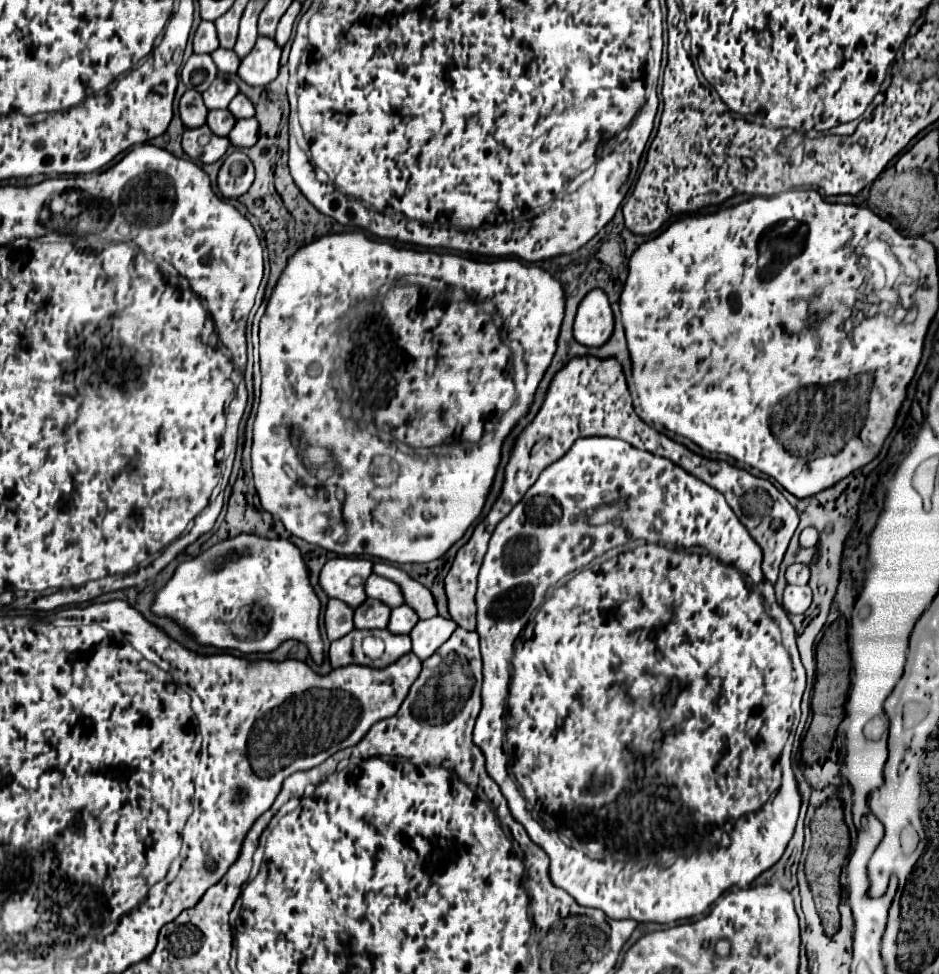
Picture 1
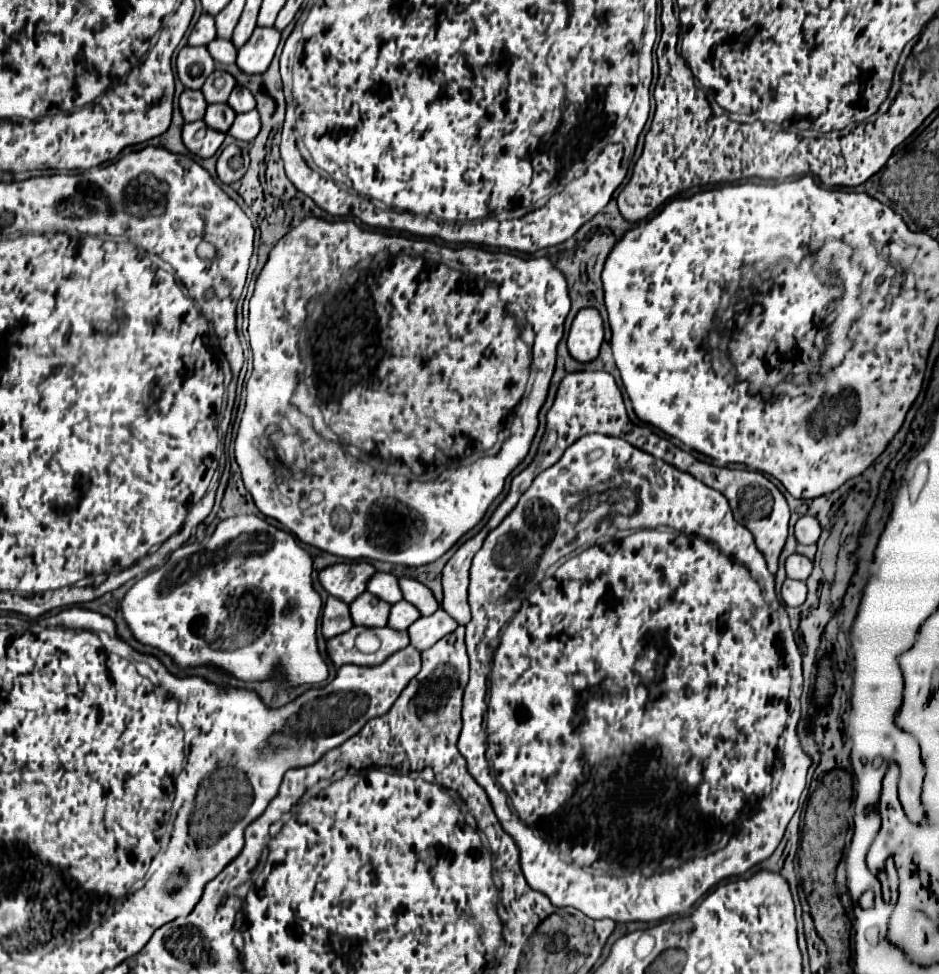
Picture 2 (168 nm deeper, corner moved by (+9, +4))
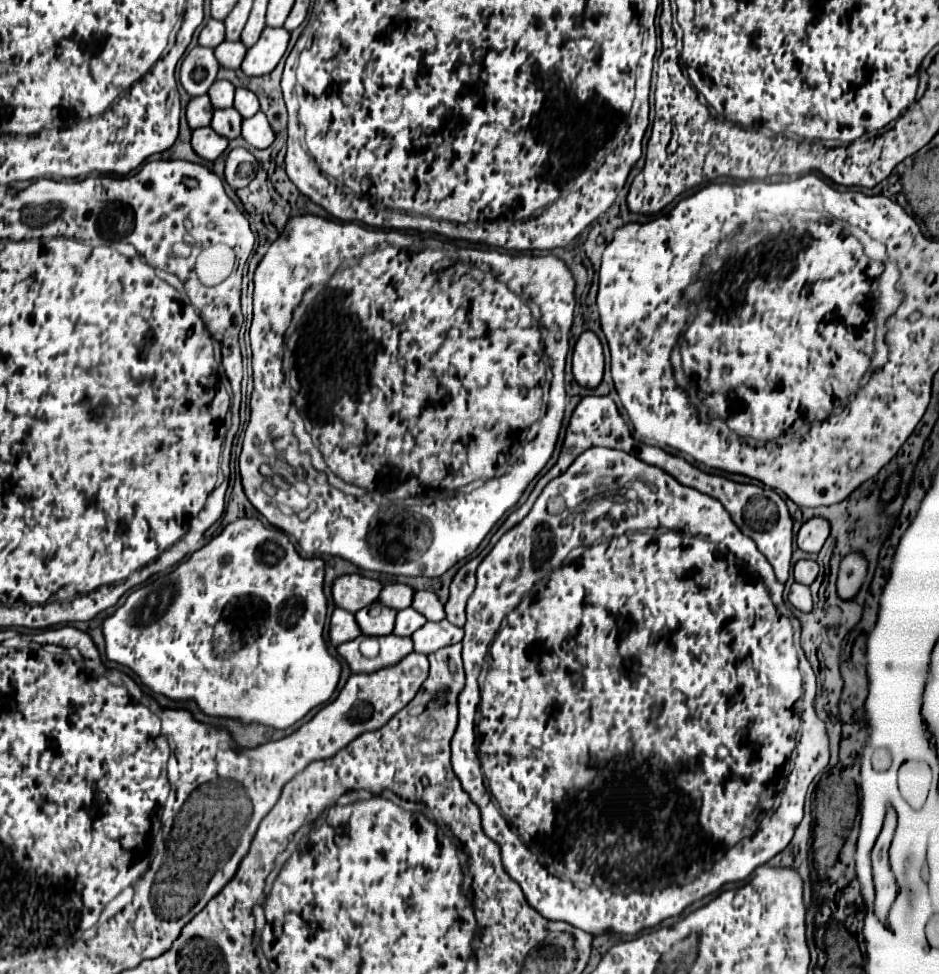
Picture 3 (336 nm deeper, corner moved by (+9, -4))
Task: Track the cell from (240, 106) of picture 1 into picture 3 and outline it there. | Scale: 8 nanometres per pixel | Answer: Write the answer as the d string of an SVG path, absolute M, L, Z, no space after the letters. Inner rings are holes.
M239 87L235 91L235 109L247 119L247 117L253 117L257 111L259 111L259 99L253 91L245 89L245 87Z

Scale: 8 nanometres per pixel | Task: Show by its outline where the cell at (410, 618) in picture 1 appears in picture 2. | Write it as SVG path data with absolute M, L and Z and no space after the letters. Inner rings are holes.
M399 601L395 605L391 605L391 613L389 613L389 627L391 629L407 629L413 621L417 621L421 617L421 613L409 603L409 601Z

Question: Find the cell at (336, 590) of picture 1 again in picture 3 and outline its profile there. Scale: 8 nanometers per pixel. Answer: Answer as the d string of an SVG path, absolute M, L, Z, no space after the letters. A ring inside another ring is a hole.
M343 575L333 583L335 605L351 613L363 609L365 605L377 601L383 585L375 579L363 575Z

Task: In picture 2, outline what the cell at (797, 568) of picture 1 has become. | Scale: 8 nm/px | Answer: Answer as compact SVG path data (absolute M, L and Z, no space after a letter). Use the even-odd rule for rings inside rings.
M797 553L789 555L787 561L785 561L785 571L787 571L787 577L789 579L805 581L811 575L811 569L813 569L811 559L807 559L803 555L797 555Z

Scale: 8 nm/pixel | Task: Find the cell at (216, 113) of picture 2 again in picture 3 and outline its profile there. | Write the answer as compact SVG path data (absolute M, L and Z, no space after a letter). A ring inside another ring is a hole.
M231 107L231 109L217 109L215 115L213 115L213 121L211 121L211 127L227 137L227 139L235 139L241 135L241 115Z

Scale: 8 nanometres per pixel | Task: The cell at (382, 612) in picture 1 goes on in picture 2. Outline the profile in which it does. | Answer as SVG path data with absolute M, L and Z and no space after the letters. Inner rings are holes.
M361 593L359 599L351 603L351 619L355 625L363 627L383 627L387 625L389 615L389 603L373 597L371 593Z

